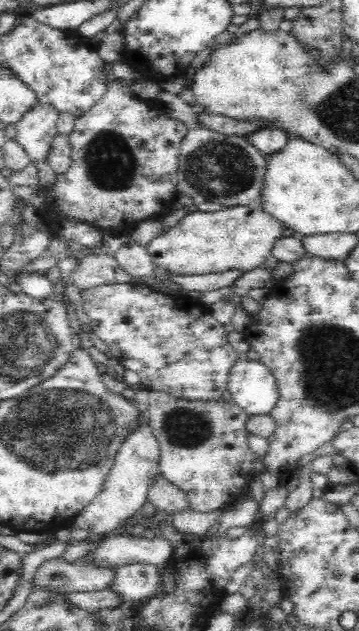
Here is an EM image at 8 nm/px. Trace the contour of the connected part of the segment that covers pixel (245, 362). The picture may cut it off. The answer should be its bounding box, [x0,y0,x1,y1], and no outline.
[227,353,280,416]

